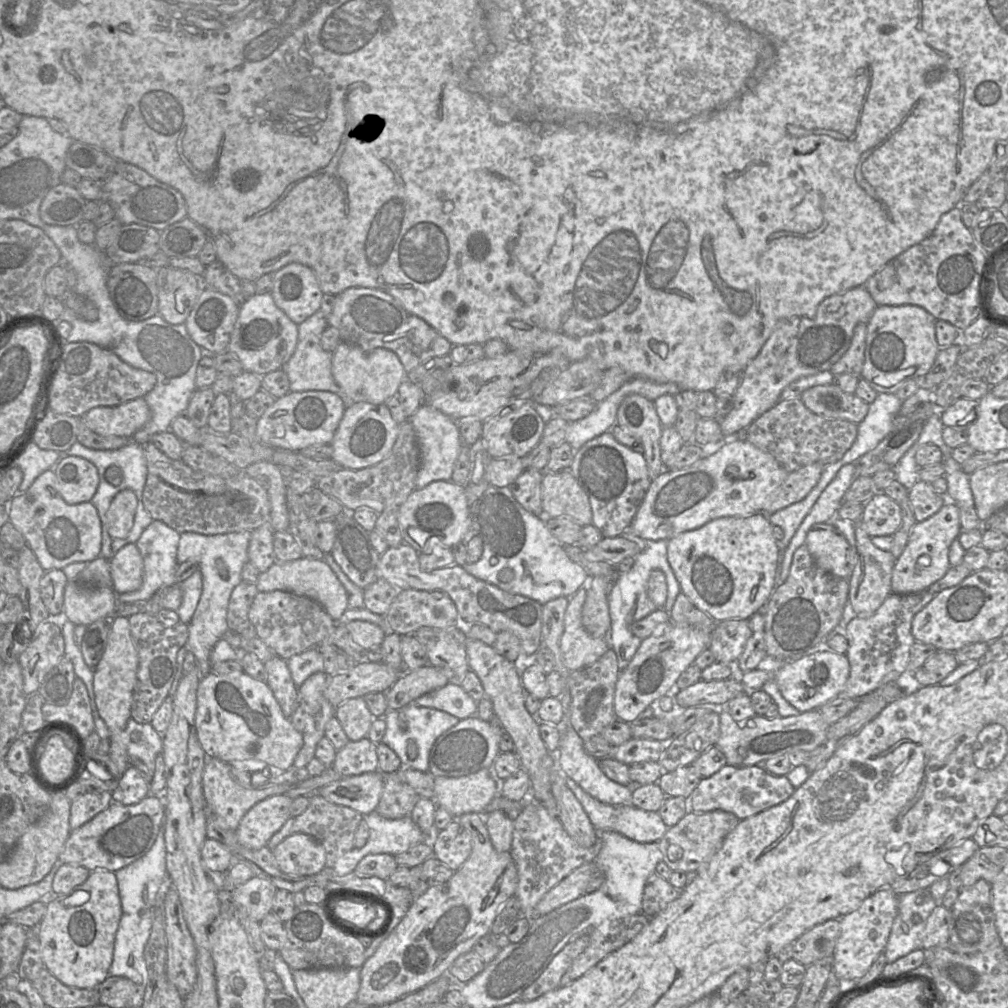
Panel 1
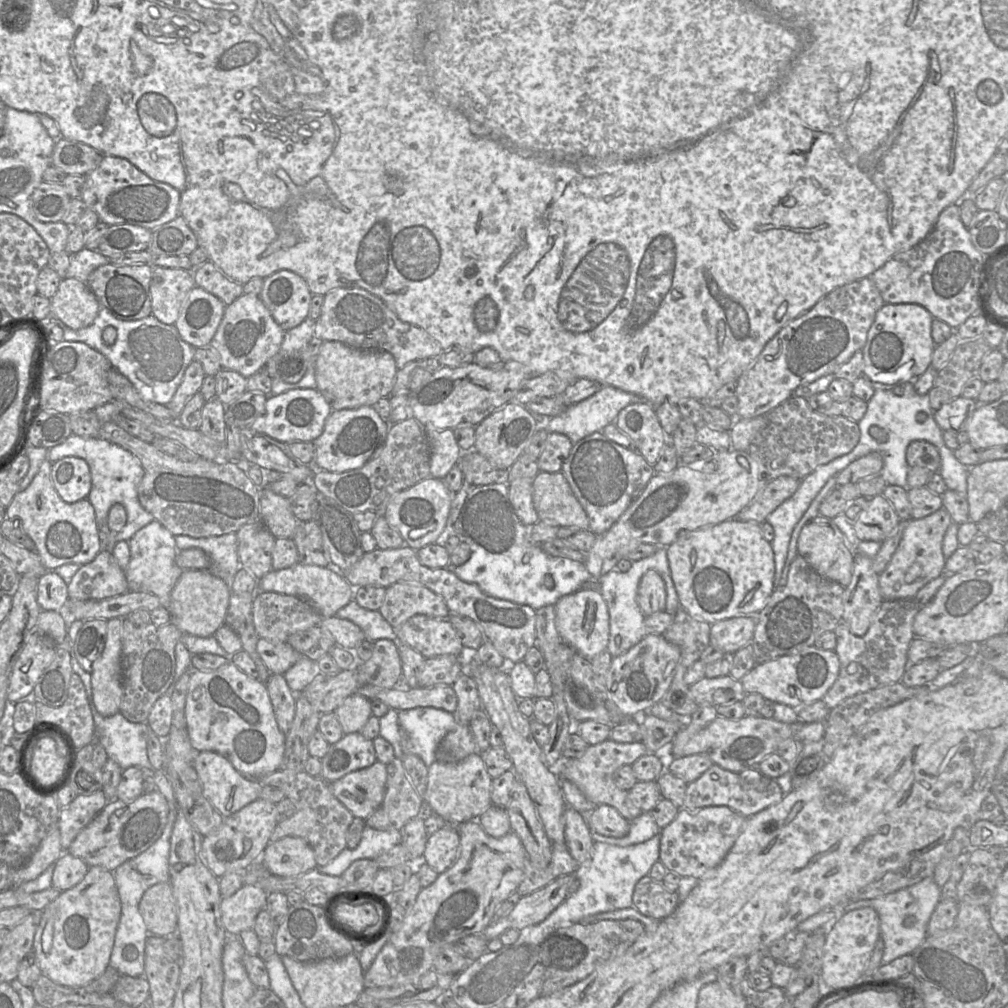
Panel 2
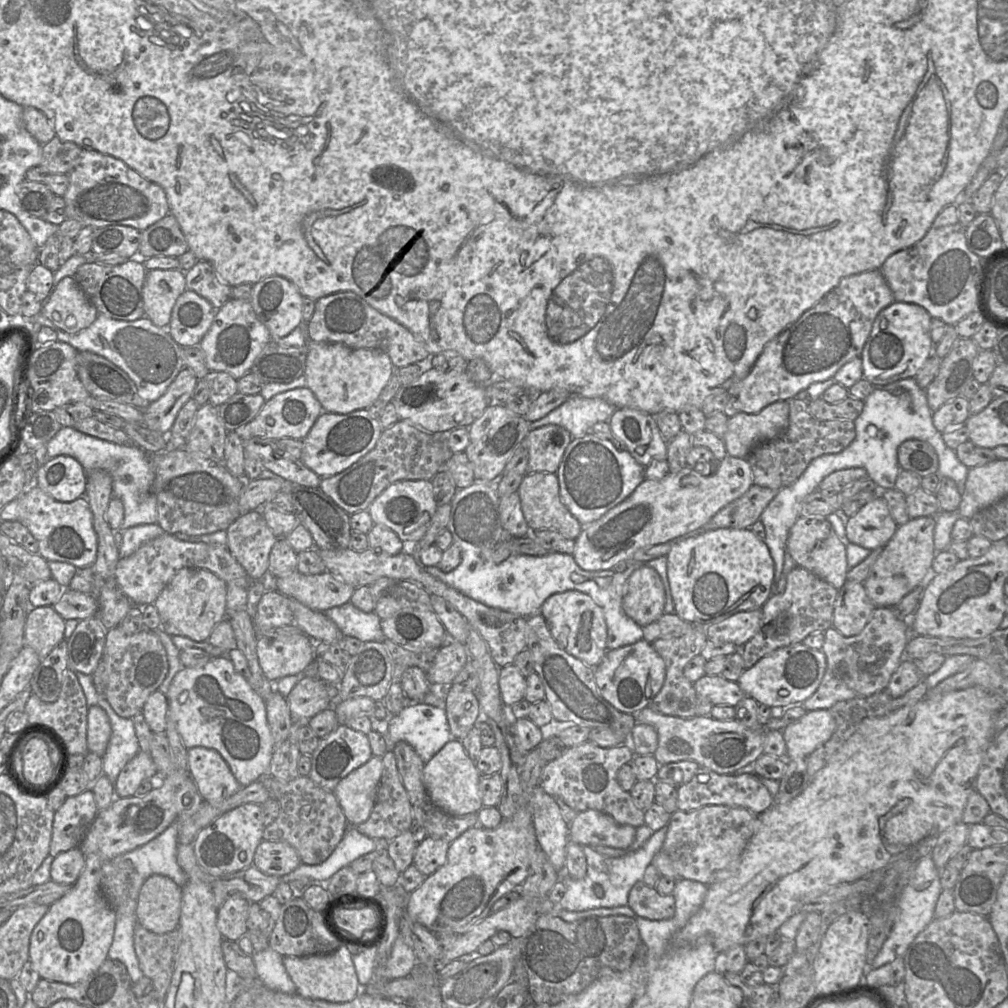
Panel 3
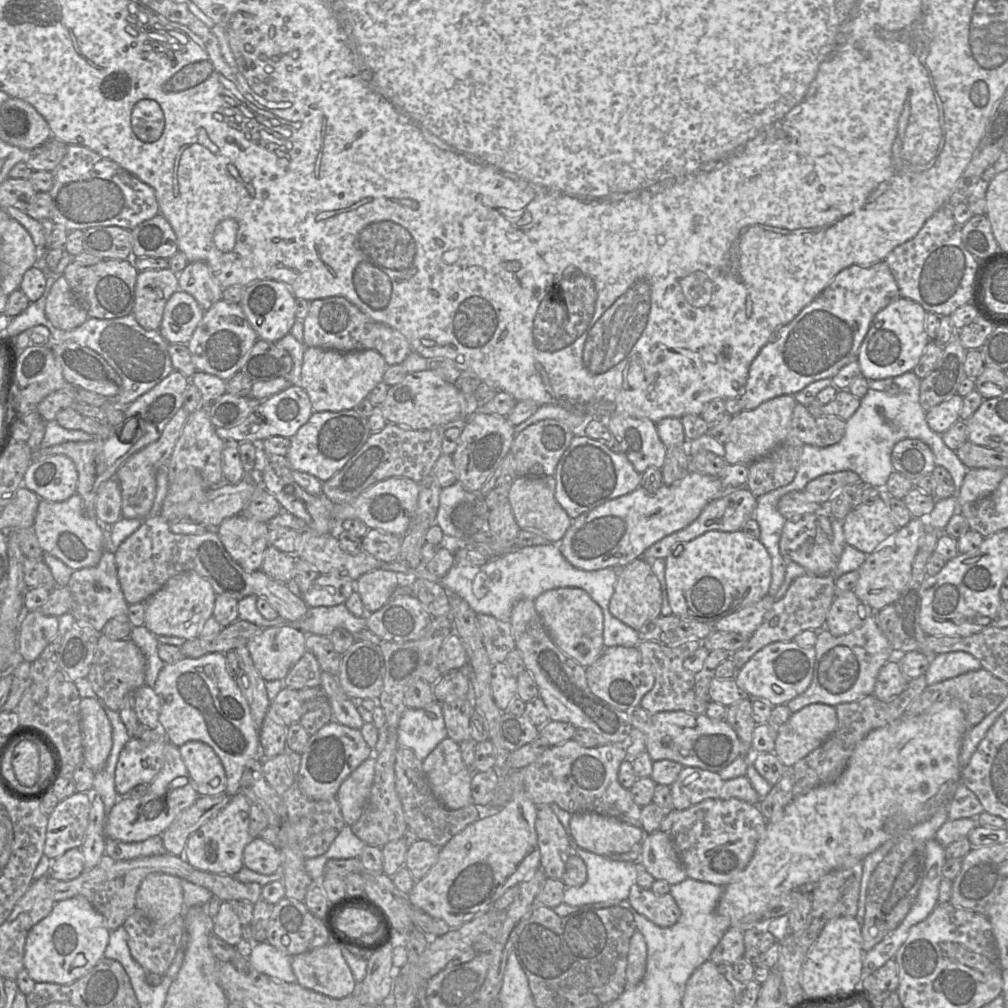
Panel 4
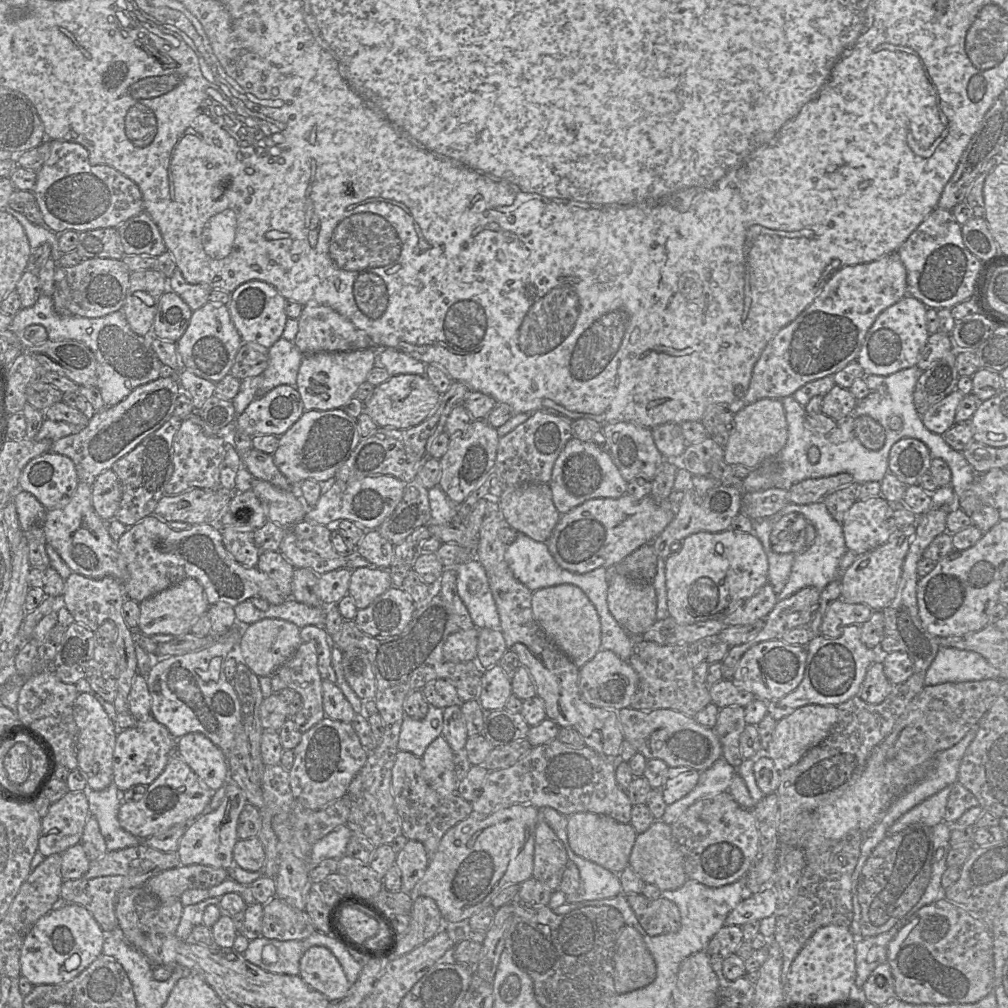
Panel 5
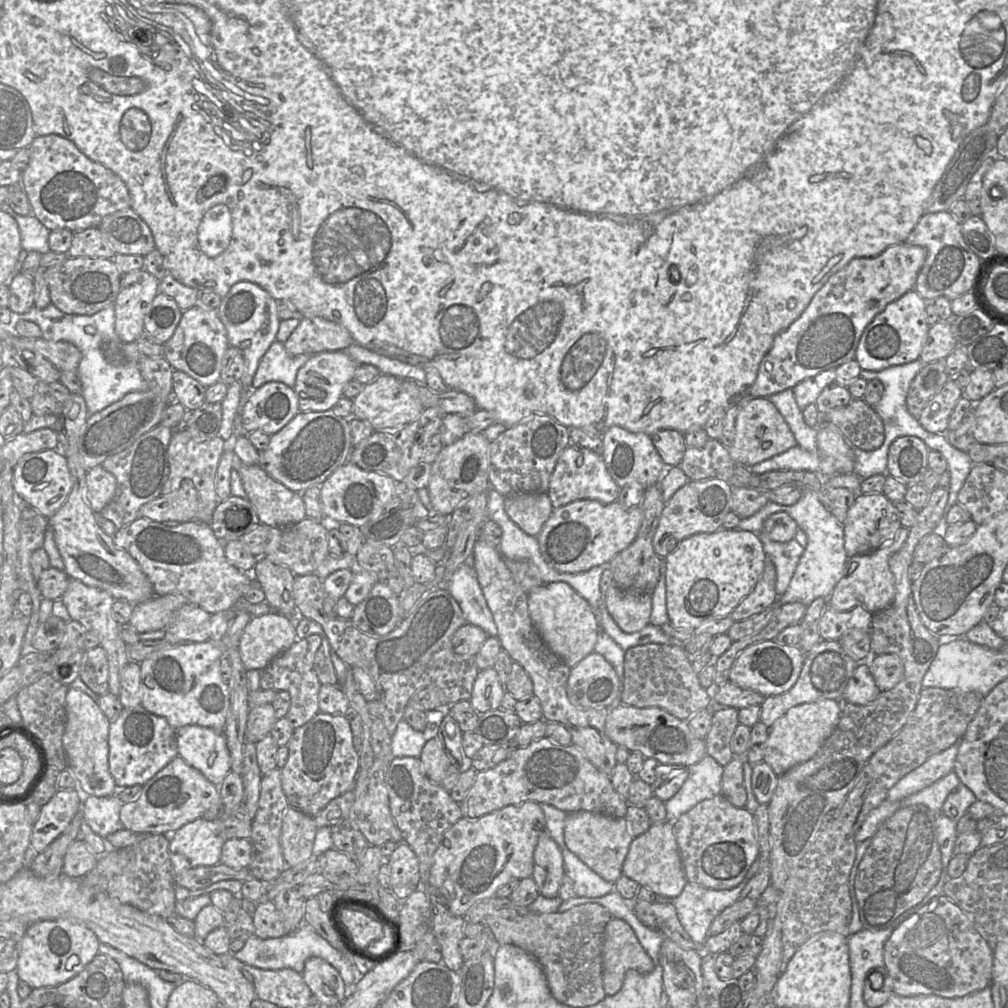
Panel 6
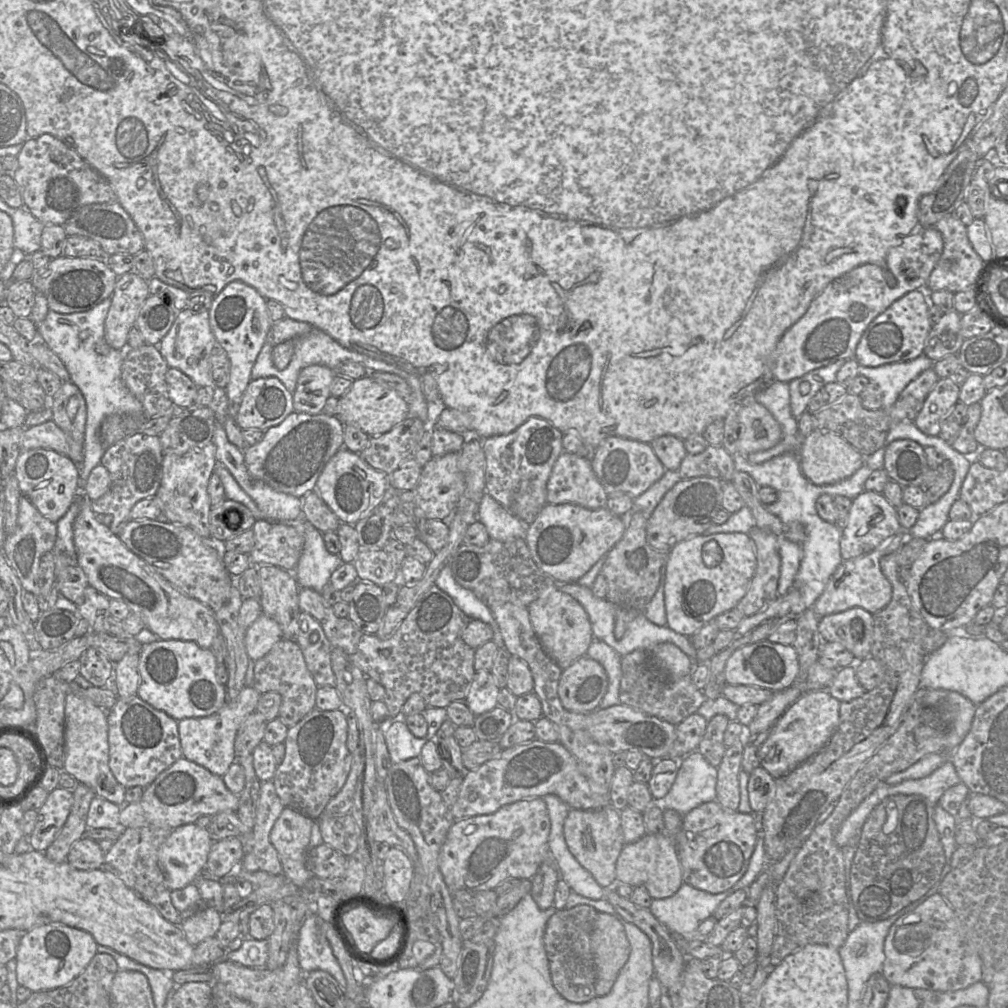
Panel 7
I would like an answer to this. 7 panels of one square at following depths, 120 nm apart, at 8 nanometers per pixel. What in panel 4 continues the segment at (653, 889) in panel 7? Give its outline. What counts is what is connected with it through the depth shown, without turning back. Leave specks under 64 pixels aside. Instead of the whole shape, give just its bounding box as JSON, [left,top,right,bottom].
[638,830,688,885]

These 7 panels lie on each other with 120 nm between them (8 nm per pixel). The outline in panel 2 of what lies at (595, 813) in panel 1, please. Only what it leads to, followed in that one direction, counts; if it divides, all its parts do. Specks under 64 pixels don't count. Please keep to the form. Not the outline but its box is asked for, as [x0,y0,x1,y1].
[591,812,661,846]

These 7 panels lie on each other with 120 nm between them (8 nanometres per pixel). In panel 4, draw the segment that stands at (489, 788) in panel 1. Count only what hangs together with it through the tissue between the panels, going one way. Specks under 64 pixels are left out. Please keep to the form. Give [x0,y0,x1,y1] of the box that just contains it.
[423,739,473,809]

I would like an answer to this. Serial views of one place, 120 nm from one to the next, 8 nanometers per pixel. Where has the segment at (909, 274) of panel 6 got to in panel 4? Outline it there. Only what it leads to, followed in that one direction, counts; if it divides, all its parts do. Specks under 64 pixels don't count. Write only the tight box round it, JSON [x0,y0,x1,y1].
[740,260,900,410]

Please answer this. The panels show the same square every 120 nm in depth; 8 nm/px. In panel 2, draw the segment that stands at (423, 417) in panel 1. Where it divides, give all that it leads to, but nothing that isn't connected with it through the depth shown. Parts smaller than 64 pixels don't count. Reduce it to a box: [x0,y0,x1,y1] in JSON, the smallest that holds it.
[423,428,463,479]

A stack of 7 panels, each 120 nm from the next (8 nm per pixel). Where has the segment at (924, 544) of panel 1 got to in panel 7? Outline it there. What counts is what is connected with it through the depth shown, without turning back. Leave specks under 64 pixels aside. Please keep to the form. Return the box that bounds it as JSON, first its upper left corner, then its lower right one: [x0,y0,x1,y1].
[812,530,907,618]

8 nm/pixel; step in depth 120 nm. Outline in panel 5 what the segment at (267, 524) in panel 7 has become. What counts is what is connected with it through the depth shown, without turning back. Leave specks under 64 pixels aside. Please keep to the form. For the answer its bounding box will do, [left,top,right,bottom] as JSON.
[278,520,348,576]

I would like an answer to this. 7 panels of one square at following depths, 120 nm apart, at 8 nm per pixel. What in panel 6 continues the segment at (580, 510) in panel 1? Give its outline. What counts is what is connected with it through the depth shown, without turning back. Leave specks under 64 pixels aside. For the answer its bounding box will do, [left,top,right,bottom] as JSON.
[505,493,554,536]

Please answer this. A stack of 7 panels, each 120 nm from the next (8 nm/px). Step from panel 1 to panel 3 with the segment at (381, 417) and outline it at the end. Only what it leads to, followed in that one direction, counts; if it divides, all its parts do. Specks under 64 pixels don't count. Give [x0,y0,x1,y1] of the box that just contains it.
[300,409,383,478]

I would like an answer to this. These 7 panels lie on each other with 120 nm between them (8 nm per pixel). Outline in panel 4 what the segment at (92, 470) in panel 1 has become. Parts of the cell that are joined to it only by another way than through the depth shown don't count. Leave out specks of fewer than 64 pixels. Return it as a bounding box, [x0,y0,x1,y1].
[23,454,78,501]

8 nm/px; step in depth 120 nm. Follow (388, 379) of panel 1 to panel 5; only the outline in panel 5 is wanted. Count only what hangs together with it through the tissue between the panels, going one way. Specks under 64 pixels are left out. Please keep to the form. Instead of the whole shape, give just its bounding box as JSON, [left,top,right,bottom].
[296,348,375,411]

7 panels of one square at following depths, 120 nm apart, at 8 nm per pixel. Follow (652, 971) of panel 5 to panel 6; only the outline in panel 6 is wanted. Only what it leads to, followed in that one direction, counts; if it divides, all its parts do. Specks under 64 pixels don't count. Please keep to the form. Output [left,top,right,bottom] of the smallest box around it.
[602,918,654,996]

